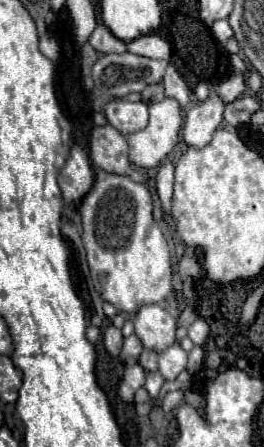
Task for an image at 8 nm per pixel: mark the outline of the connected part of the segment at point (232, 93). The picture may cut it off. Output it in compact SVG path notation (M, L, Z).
M233 71L229 77L225 77L219 85L217 85L217 91L219 95L225 99L225 103L231 103L235 99L239 99L243 93L245 93L247 85L245 85L245 77L243 73L237 73Z

